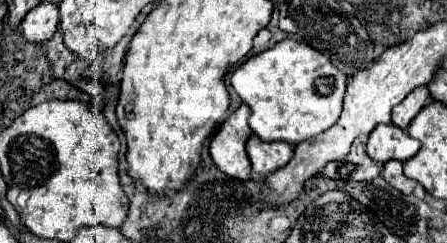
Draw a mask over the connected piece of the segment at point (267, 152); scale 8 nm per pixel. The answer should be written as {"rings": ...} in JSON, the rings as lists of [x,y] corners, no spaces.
{"rings":[[[252,134],[246,142],[246,154],[252,162],[252,172],[272,174],[288,164],[294,154],[294,146],[288,142],[264,142]]]}

